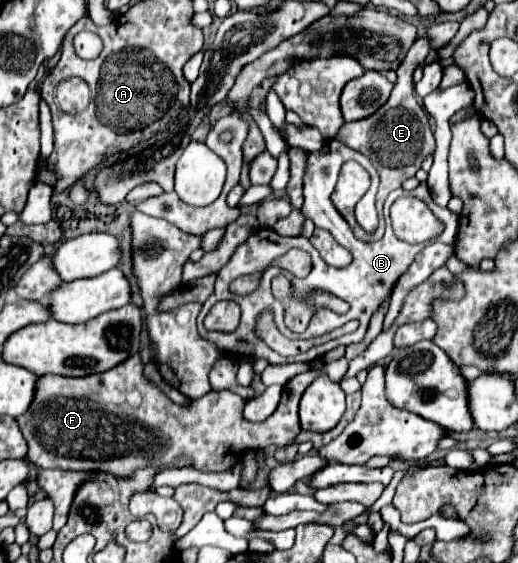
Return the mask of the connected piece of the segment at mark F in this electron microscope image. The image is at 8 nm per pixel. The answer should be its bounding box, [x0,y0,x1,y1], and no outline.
[18,355,318,475]

